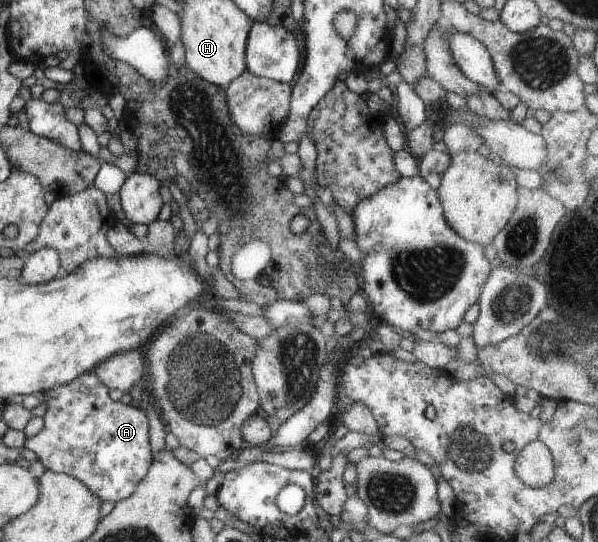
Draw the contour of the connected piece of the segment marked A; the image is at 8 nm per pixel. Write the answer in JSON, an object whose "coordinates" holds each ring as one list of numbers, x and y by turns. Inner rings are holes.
{"coordinates":[[92,370,82,373,69,383,53,386,44,391,43,402,46,413,43,415,44,426,38,434,26,438,23,448,32,450,44,464,47,471,64,473,83,482,101,502,120,502,128,498,138,483,146,476,154,458,149,441,149,420,145,410,114,401,108,395,109,388,102,384]]}

